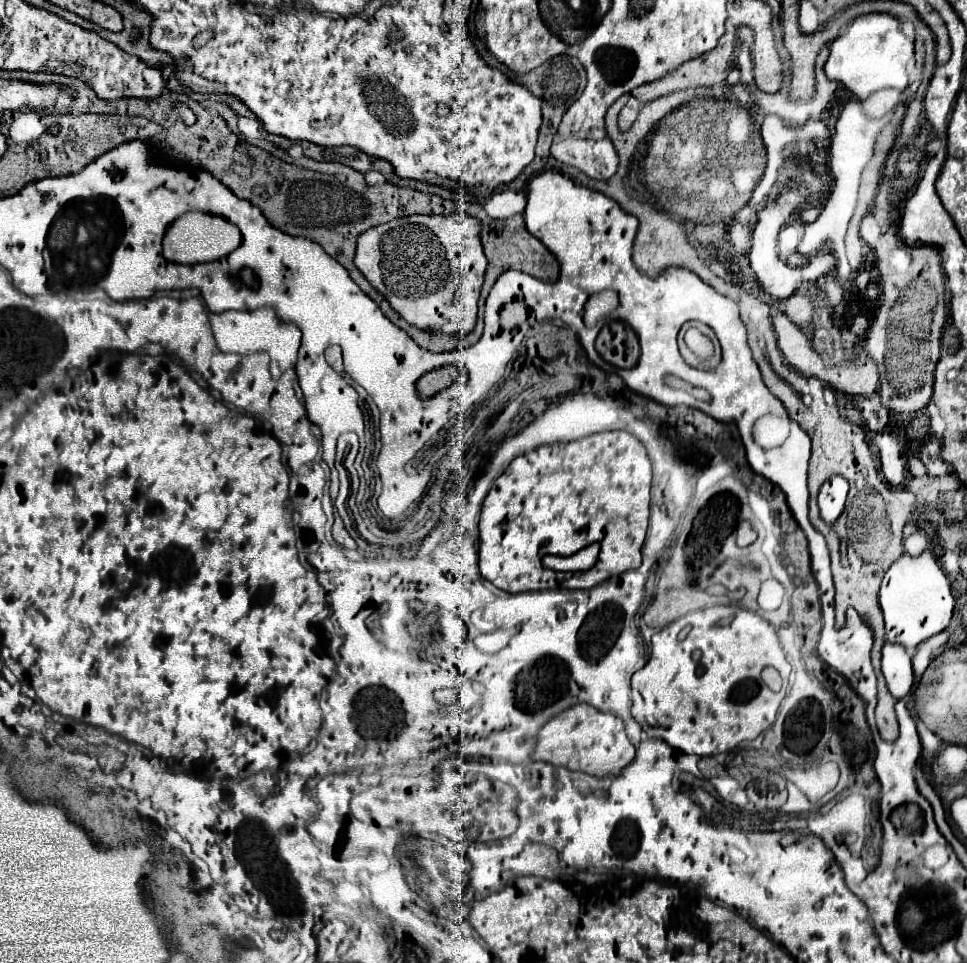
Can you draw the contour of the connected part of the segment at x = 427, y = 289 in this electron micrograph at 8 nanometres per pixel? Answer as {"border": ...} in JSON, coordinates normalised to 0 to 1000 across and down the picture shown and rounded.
{"border":[[[424,223],[397,232],[395,240],[378,240],[370,246],[370,259],[366,267],[374,286],[393,302],[401,315],[426,337],[438,344],[459,344],[465,348],[486,346],[492,337],[494,308],[501,294],[503,265],[496,252],[496,229],[478,223]]]}

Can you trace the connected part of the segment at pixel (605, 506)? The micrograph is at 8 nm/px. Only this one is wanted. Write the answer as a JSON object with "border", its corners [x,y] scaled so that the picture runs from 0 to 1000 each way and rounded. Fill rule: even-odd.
{"border":[[[649,445],[625,448],[589,460],[571,460],[534,475],[511,499],[501,518],[496,537],[496,593],[498,599],[525,616],[560,612],[610,612],[635,597],[660,591],[664,587],[662,568],[670,547],[674,485],[666,462]],[[620,564],[620,580],[610,593],[581,597],[560,589],[565,570],[606,568]]]}

